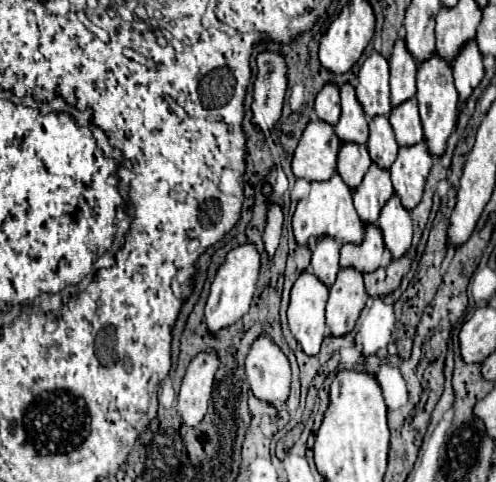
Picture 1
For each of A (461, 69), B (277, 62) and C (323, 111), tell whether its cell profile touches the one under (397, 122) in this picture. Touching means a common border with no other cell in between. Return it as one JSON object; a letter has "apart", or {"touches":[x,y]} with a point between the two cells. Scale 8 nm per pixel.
{"A":"apart","B":"apart","C":"apart"}

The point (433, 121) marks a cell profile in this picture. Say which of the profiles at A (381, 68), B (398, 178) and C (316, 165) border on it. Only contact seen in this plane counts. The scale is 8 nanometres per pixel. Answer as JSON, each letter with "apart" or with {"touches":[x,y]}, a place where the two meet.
{"A":"apart","B":{"touches":[427,149]},"C":"apart"}

